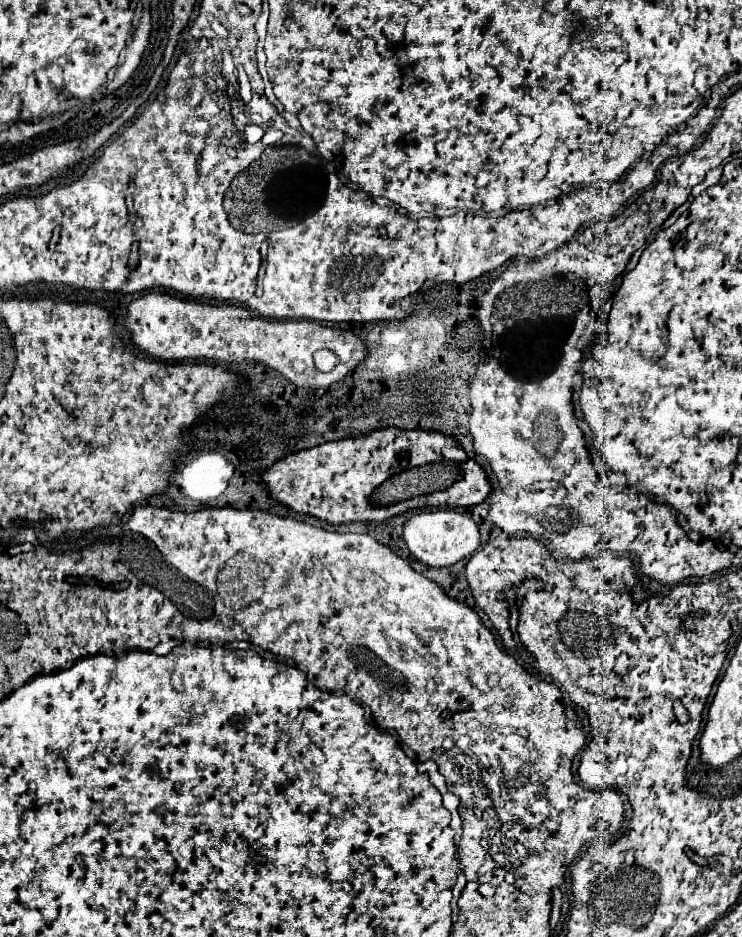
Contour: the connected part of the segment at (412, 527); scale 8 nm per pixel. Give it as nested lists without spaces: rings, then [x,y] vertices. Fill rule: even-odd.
[[[435,509],[429,513],[419,513],[405,523],[405,543],[409,551],[429,567],[449,567],[469,557],[481,545],[481,533],[477,523],[453,509]]]

